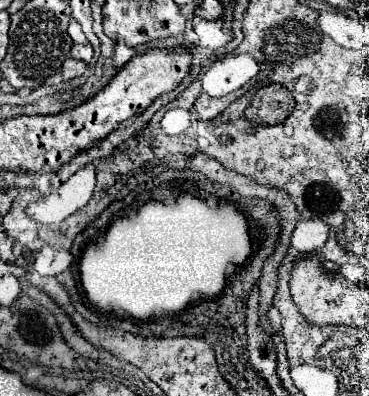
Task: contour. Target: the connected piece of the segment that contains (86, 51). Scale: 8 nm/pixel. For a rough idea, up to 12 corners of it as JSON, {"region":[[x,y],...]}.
{"region":[[74,45],[72,57],[88,63],[92,45]]}

